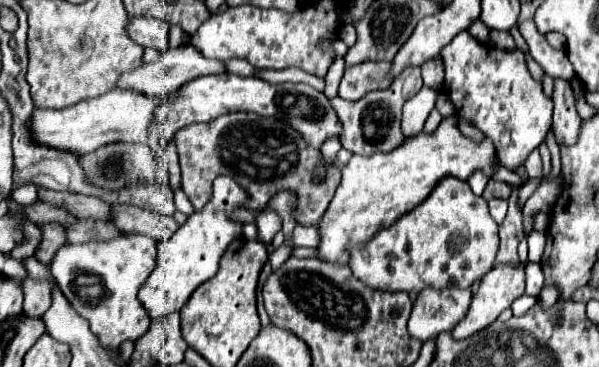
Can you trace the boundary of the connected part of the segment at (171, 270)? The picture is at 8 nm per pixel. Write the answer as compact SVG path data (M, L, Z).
M218 176L212 186L210 202L206 202L202 210L194 210L188 220L176 230L176 234L172 234L172 238L158 242L156 268L138 292L138 298L148 310L150 318L178 312L190 298L190 294L218 272L226 246L230 246L234 238L242 238L242 222L234 220L230 214L240 210L246 202L248 194L246 190L242 190L242 186L238 186L238 182L234 182L234 178Z

